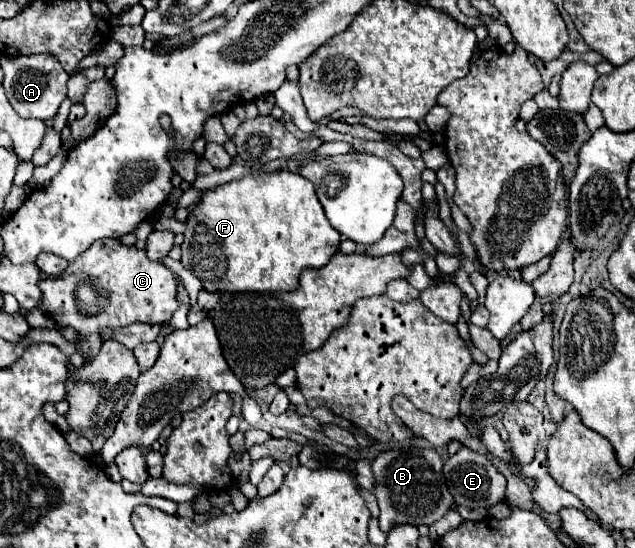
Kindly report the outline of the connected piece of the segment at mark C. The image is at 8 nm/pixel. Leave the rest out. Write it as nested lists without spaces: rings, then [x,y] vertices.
[[[113,239],[97,241],[95,245],[91,245],[91,249],[87,249],[75,261],[69,263],[69,267],[65,269],[65,277],[63,273],[59,277],[45,277],[39,281],[39,289],[43,291],[41,311],[49,315],[59,327],[73,327],[83,335],[83,339],[75,345],[81,353],[91,355],[87,361],[91,361],[93,355],[99,353],[103,343],[99,333],[103,329],[119,329],[131,323],[169,323],[173,311],[179,307],[177,279],[173,271],[161,261],[151,261],[143,249],[127,247]]]

